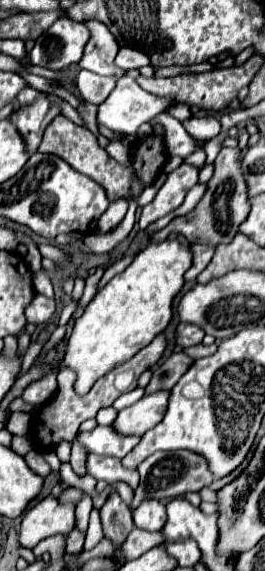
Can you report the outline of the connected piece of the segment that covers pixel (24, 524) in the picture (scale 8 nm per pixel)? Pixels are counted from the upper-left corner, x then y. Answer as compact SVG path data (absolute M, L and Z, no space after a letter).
M45 497L33 509L23 515L19 527L21 547L33 549L45 537L63 533L67 535L75 527L75 505L59 503L55 497Z

